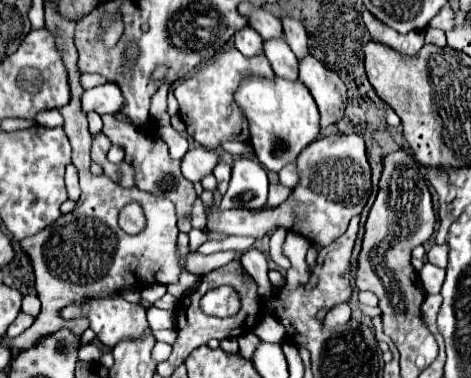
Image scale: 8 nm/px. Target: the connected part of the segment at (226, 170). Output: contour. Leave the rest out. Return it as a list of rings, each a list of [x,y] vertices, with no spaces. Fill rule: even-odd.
[[[218,163],[216,169],[214,169],[214,175],[216,175],[216,179],[218,179],[218,191],[220,191],[220,195],[224,195],[228,189],[230,173],[232,173],[232,167],[226,165],[226,163]]]

